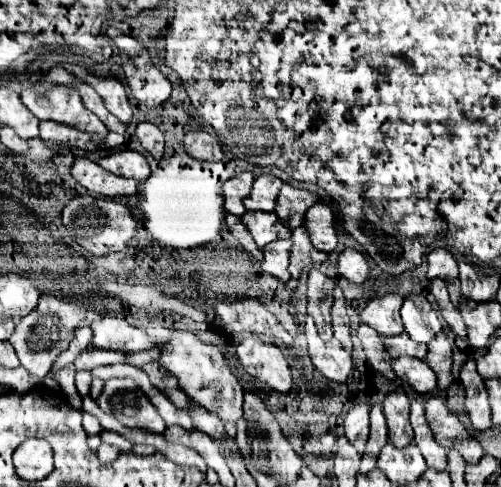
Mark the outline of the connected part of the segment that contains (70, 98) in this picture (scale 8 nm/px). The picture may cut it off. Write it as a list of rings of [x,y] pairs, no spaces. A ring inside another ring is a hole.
[[[56,86],[44,94],[34,90],[24,90],[20,94],[22,104],[38,118],[38,120],[52,120],[60,124],[68,124],[80,128],[90,134],[98,134],[102,138],[108,136],[108,128],[94,116],[80,100],[78,90]]]

